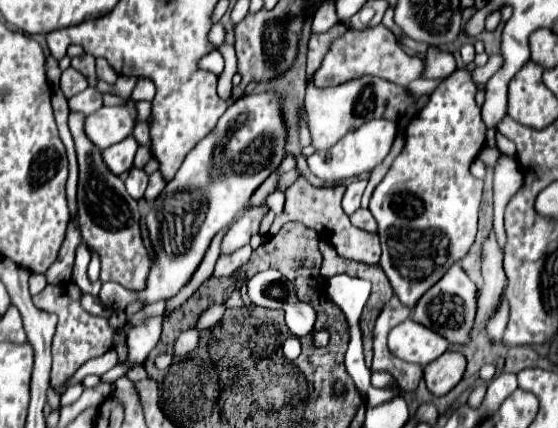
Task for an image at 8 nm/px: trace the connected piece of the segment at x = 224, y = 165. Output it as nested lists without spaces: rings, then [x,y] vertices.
[[[246,95],[232,103],[218,125],[188,153],[174,179],[150,203],[146,213],[154,261],[142,291],[104,283],[98,297],[106,307],[124,311],[128,305],[150,305],[172,299],[194,275],[218,231],[228,227],[246,207],[256,187],[284,157],[284,125],[276,95]]]

